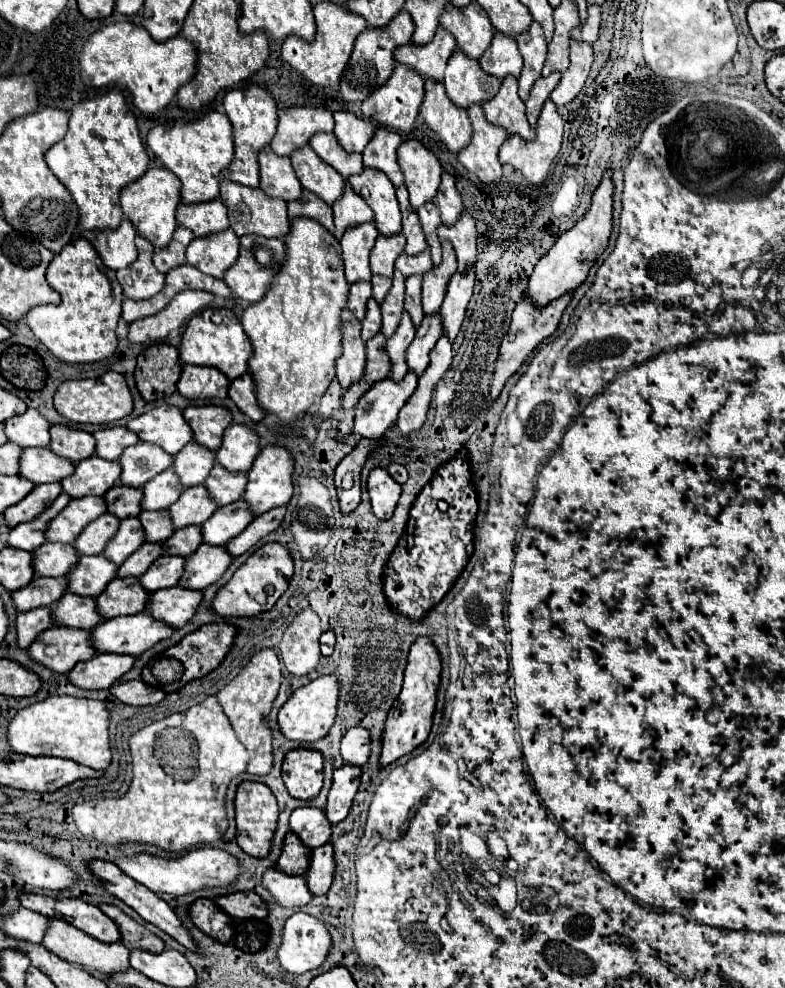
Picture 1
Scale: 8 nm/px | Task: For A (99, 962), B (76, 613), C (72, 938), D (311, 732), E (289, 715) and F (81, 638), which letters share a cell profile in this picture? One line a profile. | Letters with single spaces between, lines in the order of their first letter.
A C
B
D E
F

